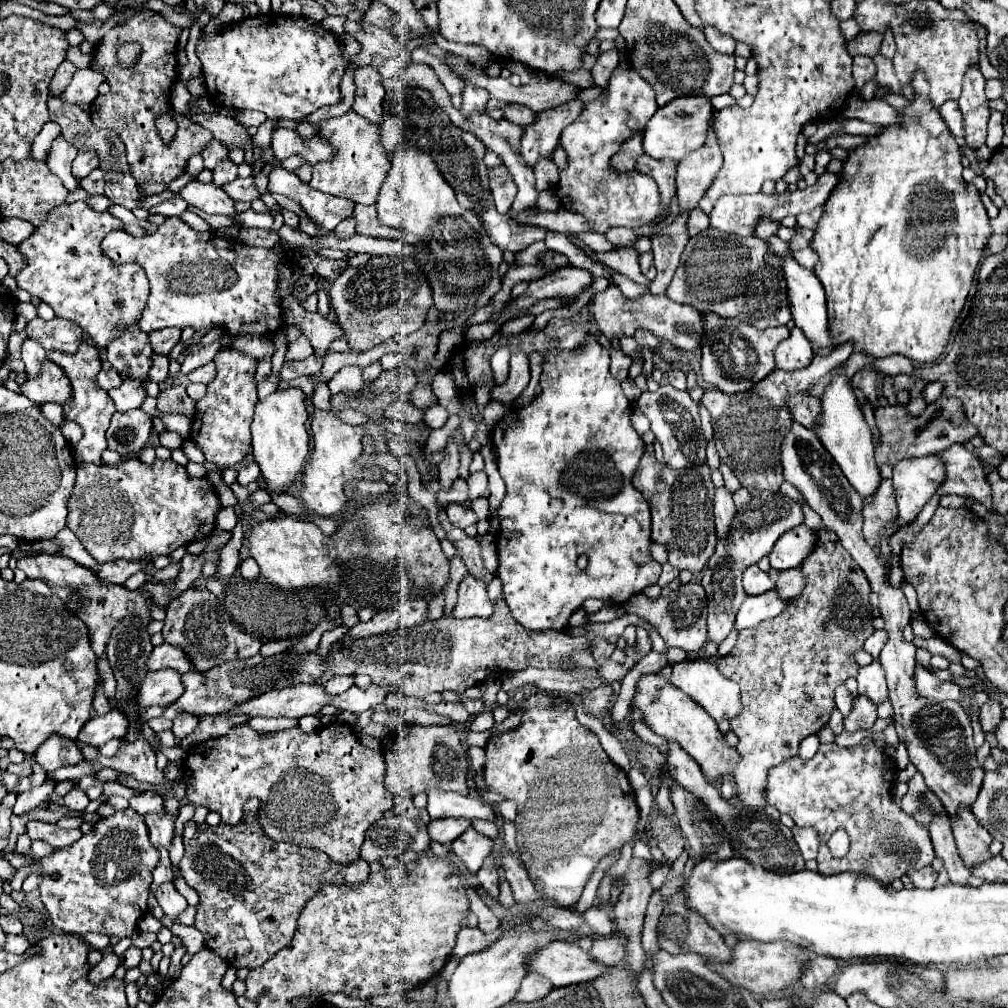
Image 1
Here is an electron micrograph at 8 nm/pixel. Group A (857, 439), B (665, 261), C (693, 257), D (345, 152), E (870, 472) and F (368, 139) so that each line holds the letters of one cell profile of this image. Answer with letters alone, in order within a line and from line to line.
A E
B
C
D F

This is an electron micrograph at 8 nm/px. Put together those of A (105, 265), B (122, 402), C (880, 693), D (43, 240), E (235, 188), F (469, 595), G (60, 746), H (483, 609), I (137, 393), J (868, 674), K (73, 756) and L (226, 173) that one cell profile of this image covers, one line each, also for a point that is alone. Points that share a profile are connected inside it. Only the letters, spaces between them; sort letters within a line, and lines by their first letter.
A D
B I
C J
E
F H
G K
L

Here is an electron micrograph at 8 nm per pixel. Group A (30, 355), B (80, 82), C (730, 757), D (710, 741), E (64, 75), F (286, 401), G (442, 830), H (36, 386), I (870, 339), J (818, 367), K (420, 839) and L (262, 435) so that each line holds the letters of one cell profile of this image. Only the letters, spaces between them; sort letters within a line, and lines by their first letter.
A
B
C D
E
F L
G
H
I
J
K

